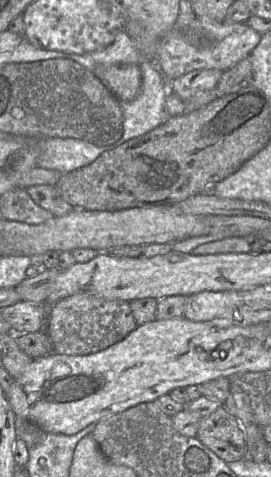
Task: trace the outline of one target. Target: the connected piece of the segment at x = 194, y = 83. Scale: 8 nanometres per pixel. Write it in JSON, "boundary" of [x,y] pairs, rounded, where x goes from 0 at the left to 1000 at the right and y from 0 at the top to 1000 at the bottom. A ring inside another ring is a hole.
{"boundary":[[[793,145],[705,149],[620,174],[620,191],[697,208],[734,193],[793,187],[823,151]]]}

